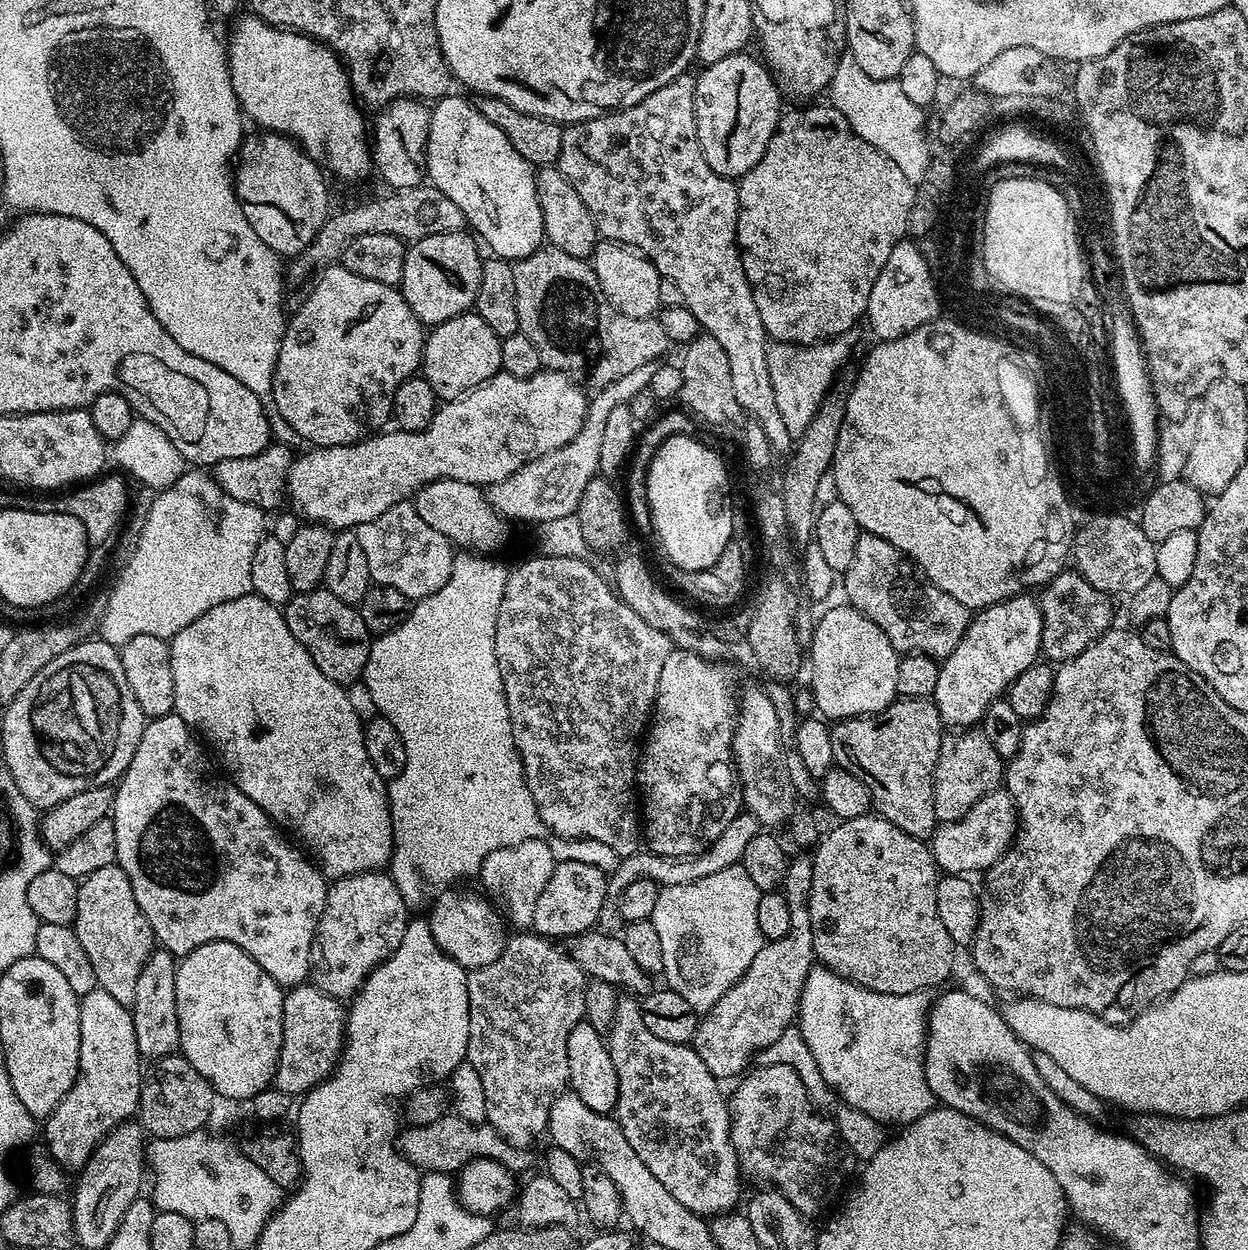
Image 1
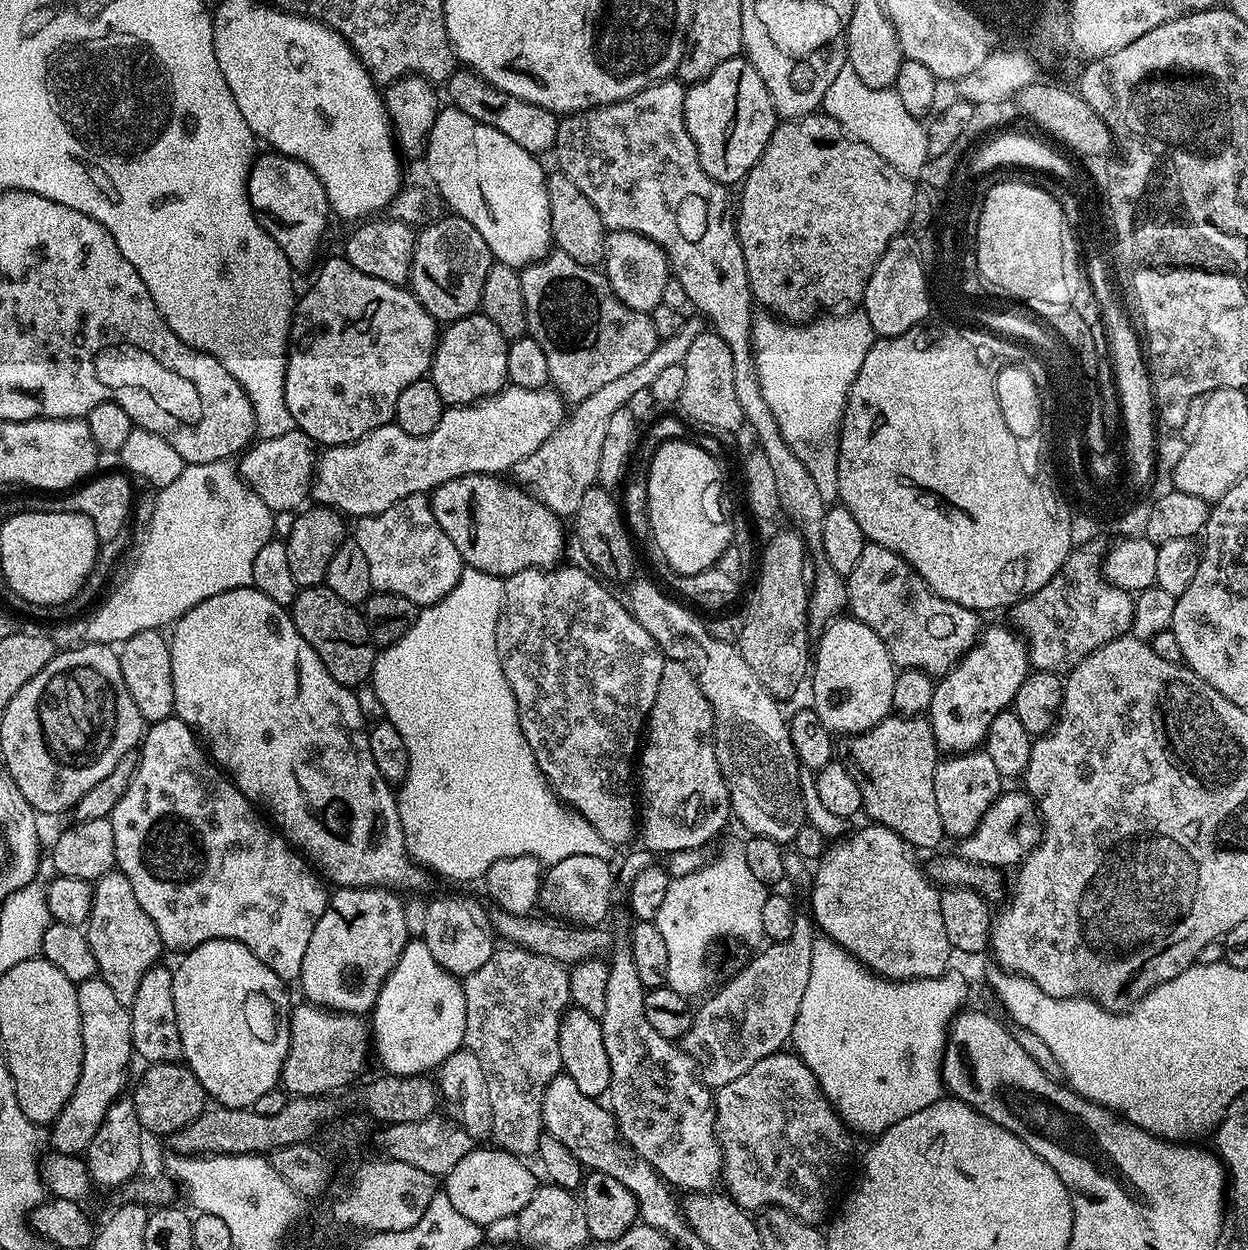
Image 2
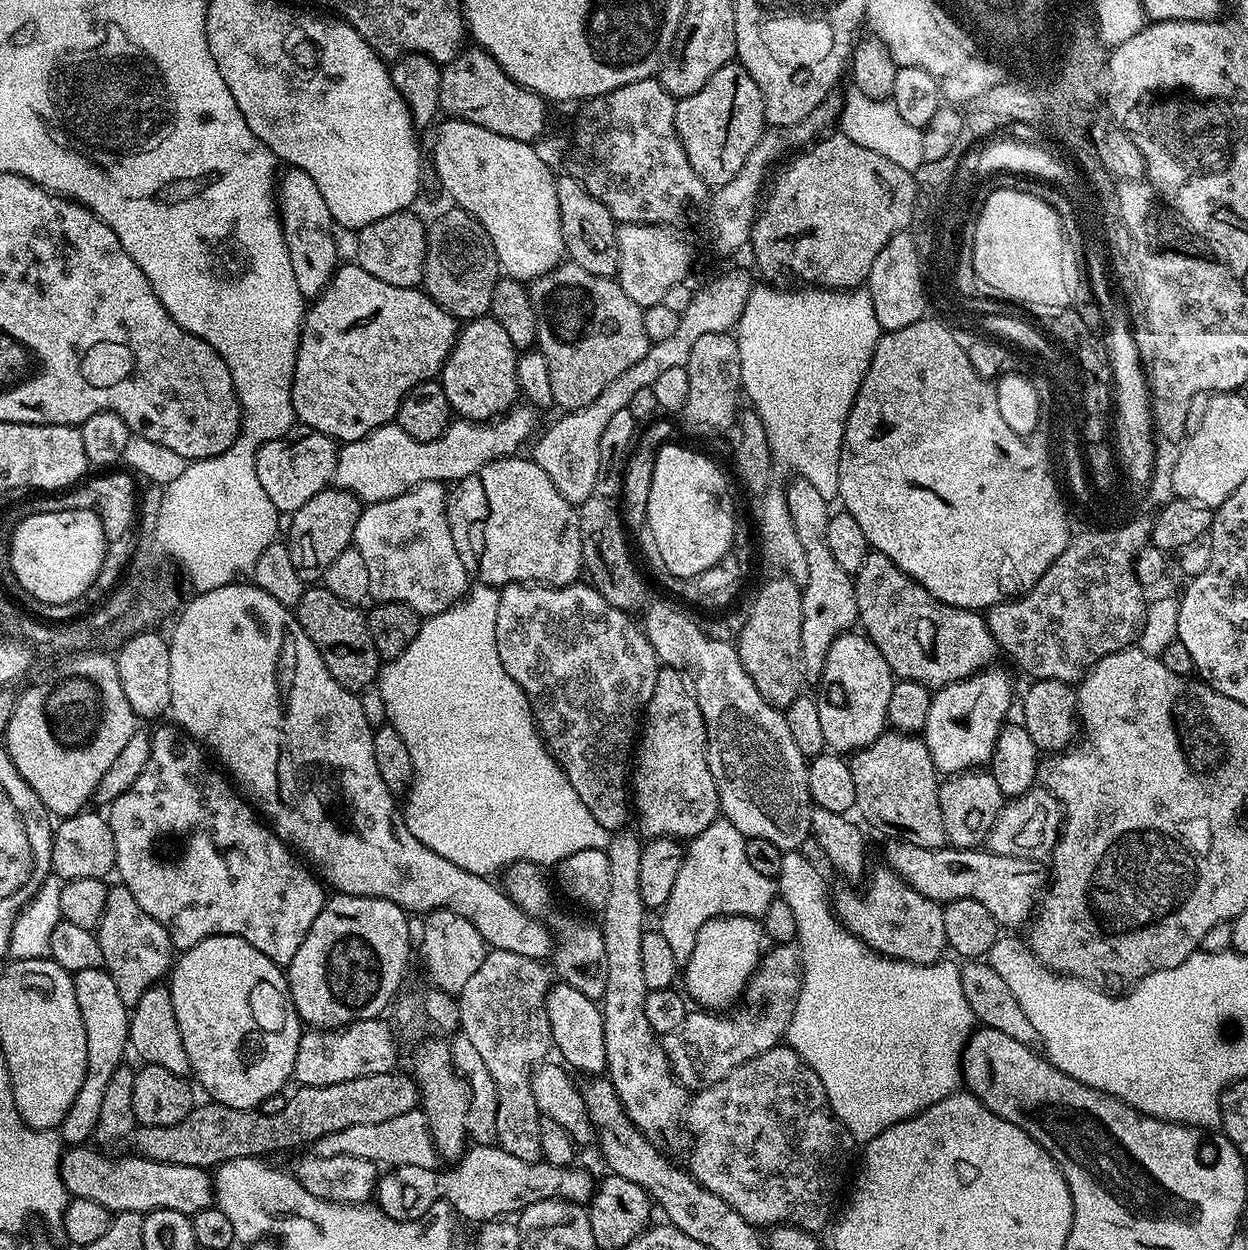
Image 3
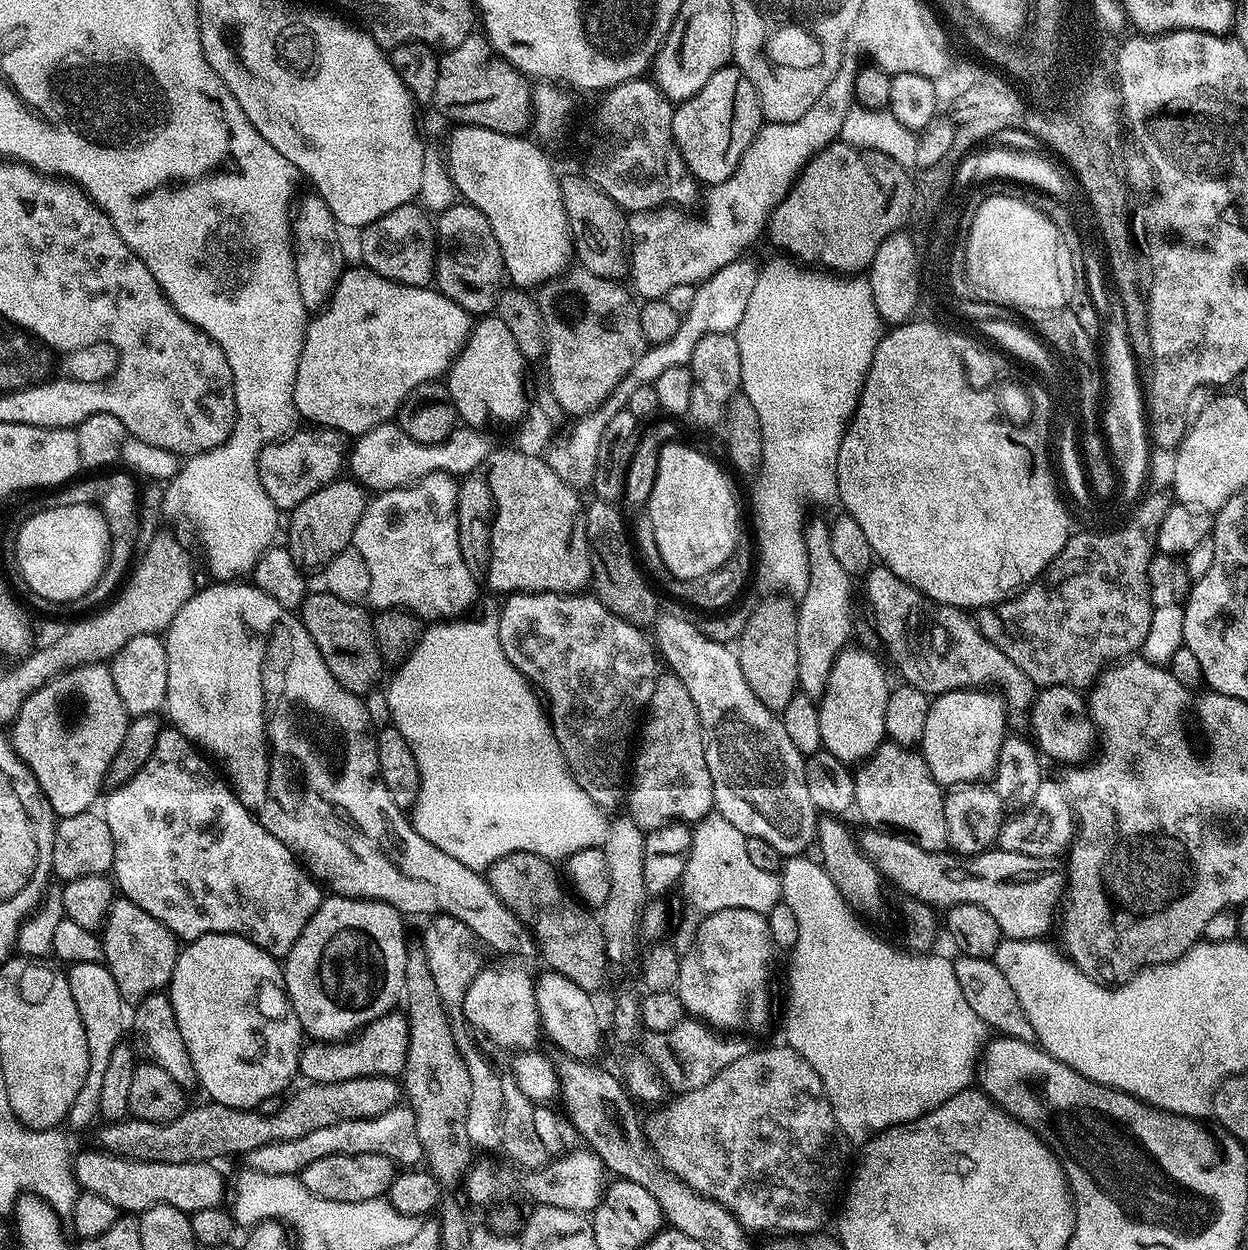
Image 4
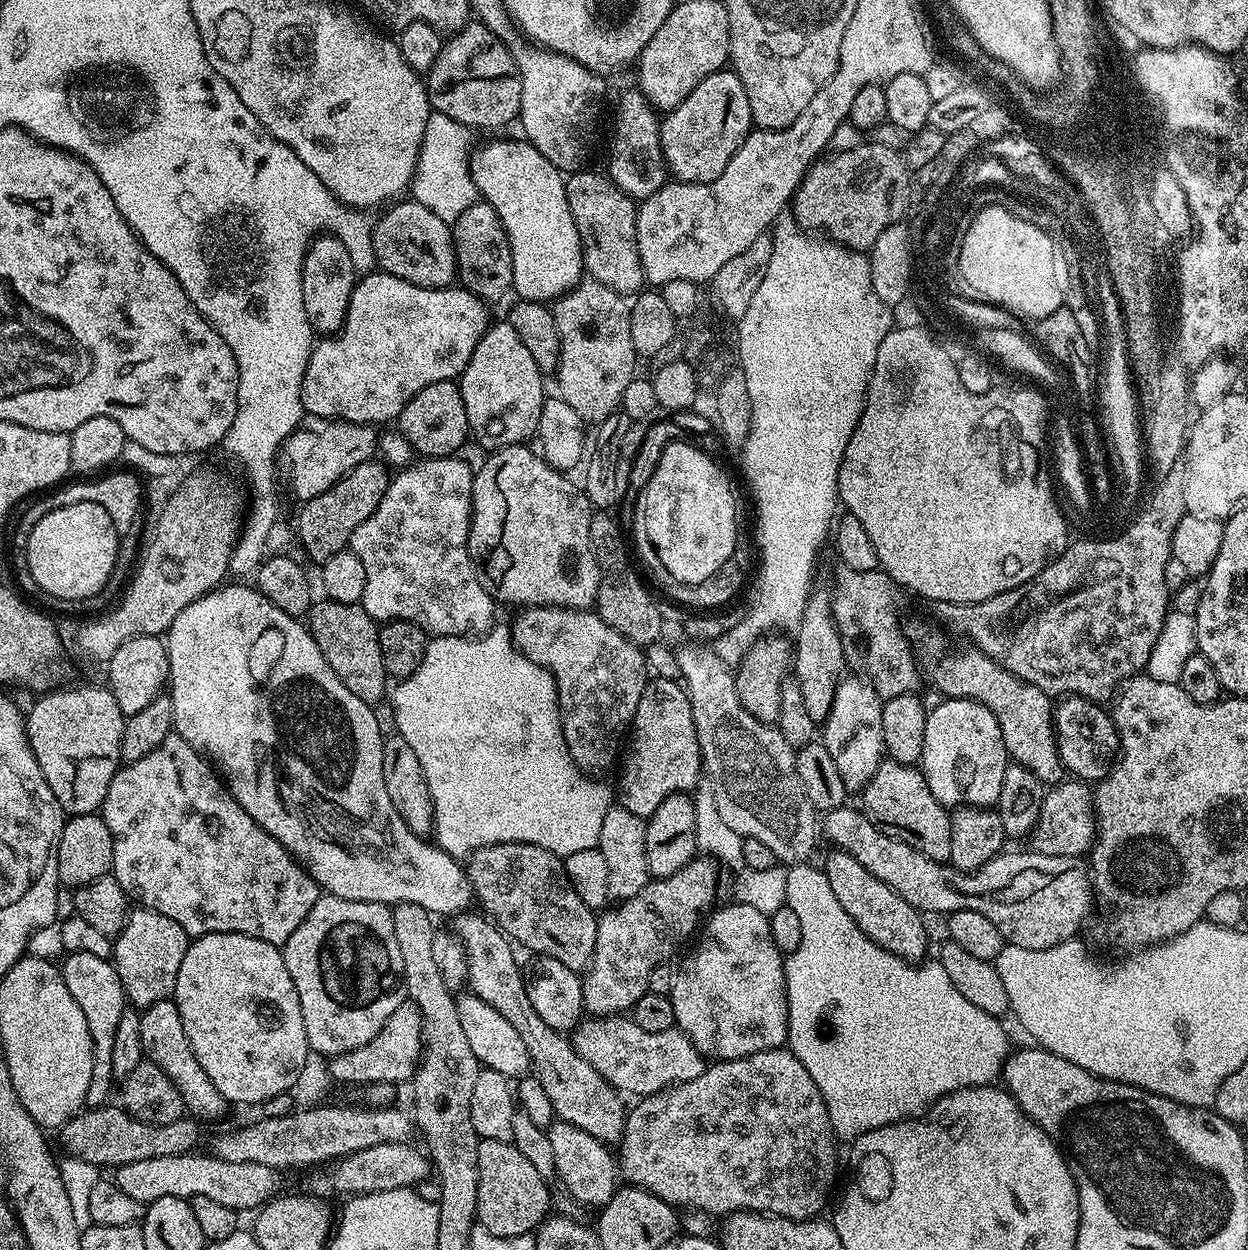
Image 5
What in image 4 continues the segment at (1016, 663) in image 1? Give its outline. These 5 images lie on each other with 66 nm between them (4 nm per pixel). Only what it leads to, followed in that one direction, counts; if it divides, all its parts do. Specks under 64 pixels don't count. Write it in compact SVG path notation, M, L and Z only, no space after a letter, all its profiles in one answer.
M992 690L943 692L929 703L926 730L919 747L930 766L930 774L941 786L980 784L993 775L998 764L998 750L1006 735L1006 705Z

